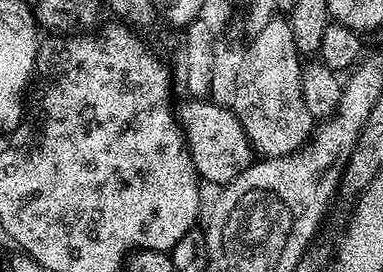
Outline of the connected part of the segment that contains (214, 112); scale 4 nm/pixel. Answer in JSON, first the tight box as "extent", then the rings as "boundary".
{"extent":[178,100,254,188],"boundary":[[[187,100],[179,103],[178,121],[196,173],[205,183],[217,182],[223,188],[233,182],[254,161],[252,142],[246,136],[238,116],[227,105],[215,106],[211,100]]]}

